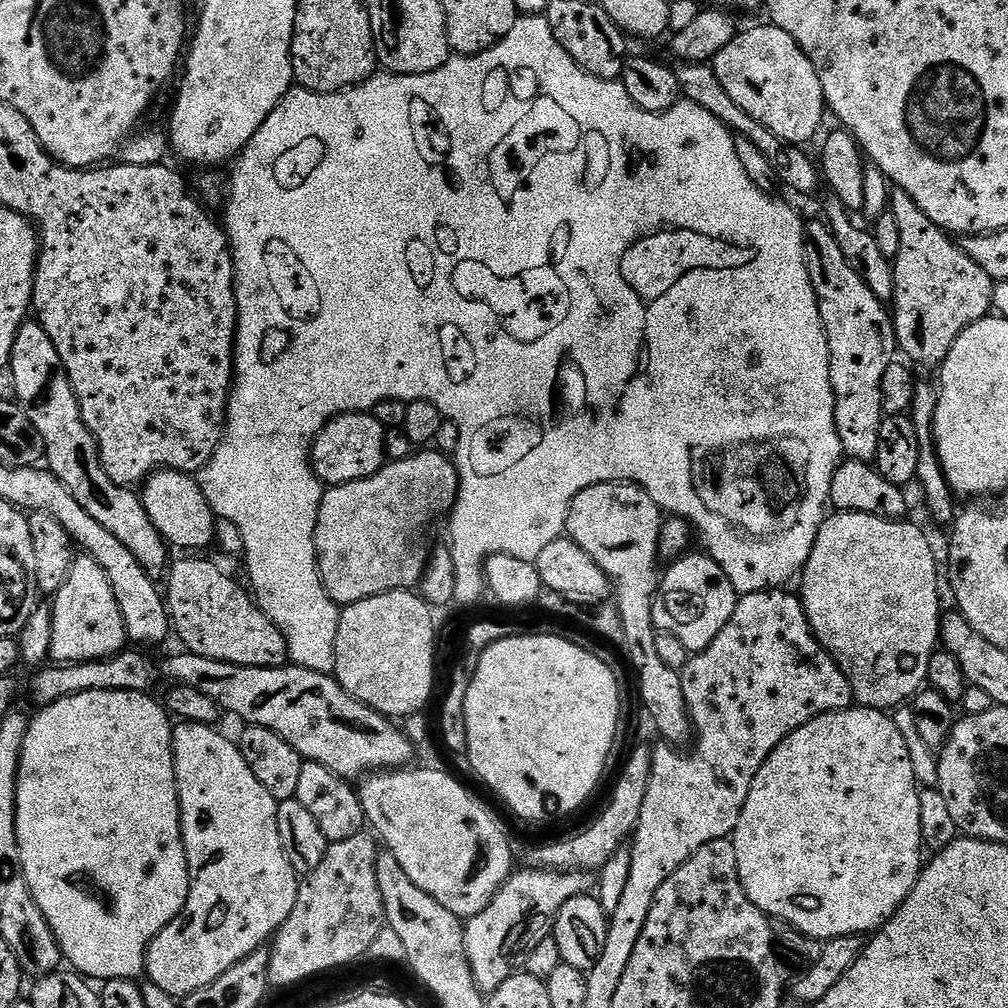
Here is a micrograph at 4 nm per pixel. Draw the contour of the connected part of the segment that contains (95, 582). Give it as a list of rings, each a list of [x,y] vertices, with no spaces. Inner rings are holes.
[[[77,555],[70,566],[70,578],[66,578],[62,590],[56,592],[50,611],[52,637],[48,654],[57,665],[105,660],[125,651],[129,643],[122,610],[118,610],[118,598],[114,598],[110,578],[106,578],[106,570],[102,570],[92,556]]]

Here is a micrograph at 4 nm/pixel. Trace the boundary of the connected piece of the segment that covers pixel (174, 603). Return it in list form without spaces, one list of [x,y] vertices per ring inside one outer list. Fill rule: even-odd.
[[[188,554],[185,560],[176,560],[171,561],[172,569],[168,572],[168,592],[166,588],[166,603],[168,606],[168,614],[170,617],[171,627],[174,629],[175,635],[176,632],[180,635],[180,640],[184,643],[183,647],[187,651],[193,652],[195,656],[201,656],[202,658],[210,658],[211,660],[217,660],[218,662],[226,662],[227,664],[237,664],[243,668],[282,668],[289,663],[288,659],[288,643],[286,638],[282,635],[281,632],[276,629],[274,622],[270,622],[270,618],[265,612],[256,605],[255,599],[250,595],[249,589],[247,587],[239,588],[222,569],[219,568],[216,564],[211,564],[208,560],[199,560],[199,555]]]

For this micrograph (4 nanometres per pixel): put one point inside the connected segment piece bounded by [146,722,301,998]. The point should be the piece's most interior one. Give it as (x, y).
(242, 884)

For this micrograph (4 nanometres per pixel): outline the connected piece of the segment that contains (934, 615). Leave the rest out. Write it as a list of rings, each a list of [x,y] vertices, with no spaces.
[[[833,511],[825,519],[823,526],[818,530],[818,538],[810,550],[810,558],[804,563],[804,570],[799,577],[798,595],[804,601],[806,618],[816,640],[836,660],[836,665],[846,674],[846,678],[852,687],[852,695],[857,705],[865,708],[879,708],[881,710],[895,710],[907,705],[915,697],[916,693],[925,687],[930,670],[930,658],[940,644],[940,580],[942,584],[942,572],[936,569],[936,552],[928,541],[928,536],[916,524],[904,524],[903,519],[883,520],[881,516],[871,516],[861,512],[837,512]]]

